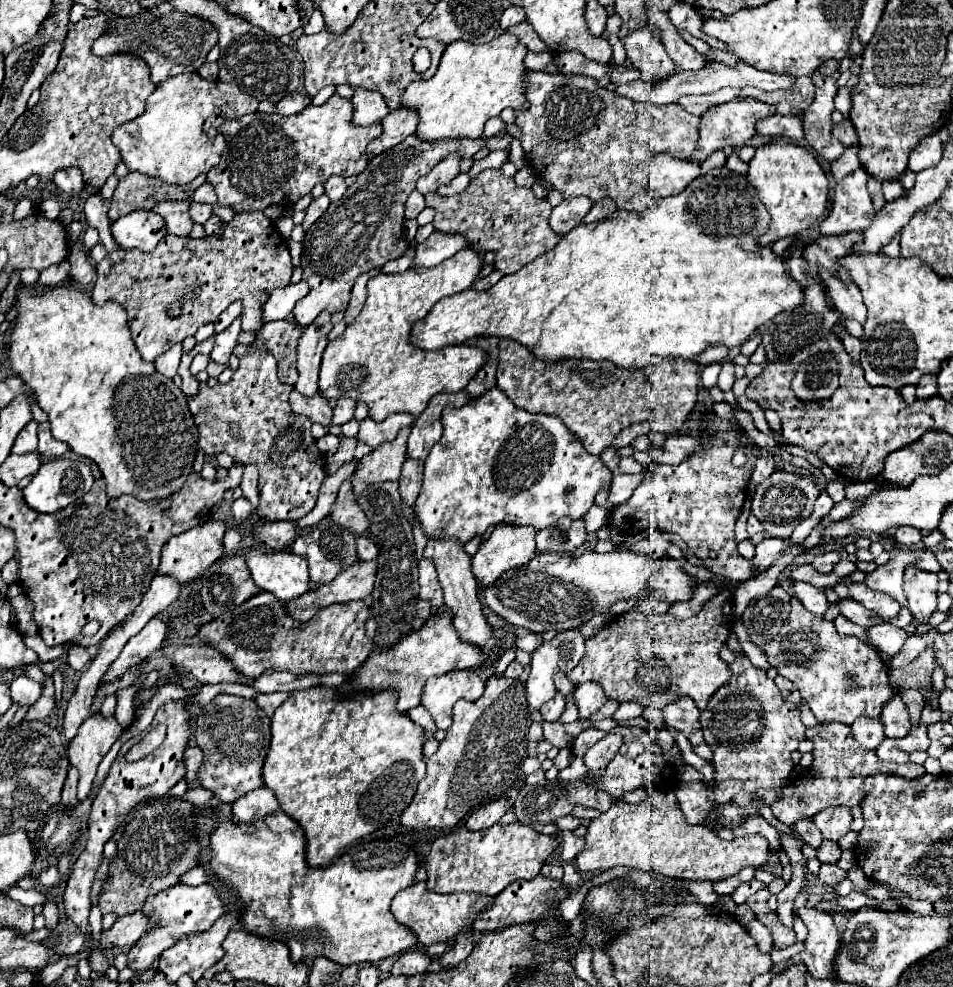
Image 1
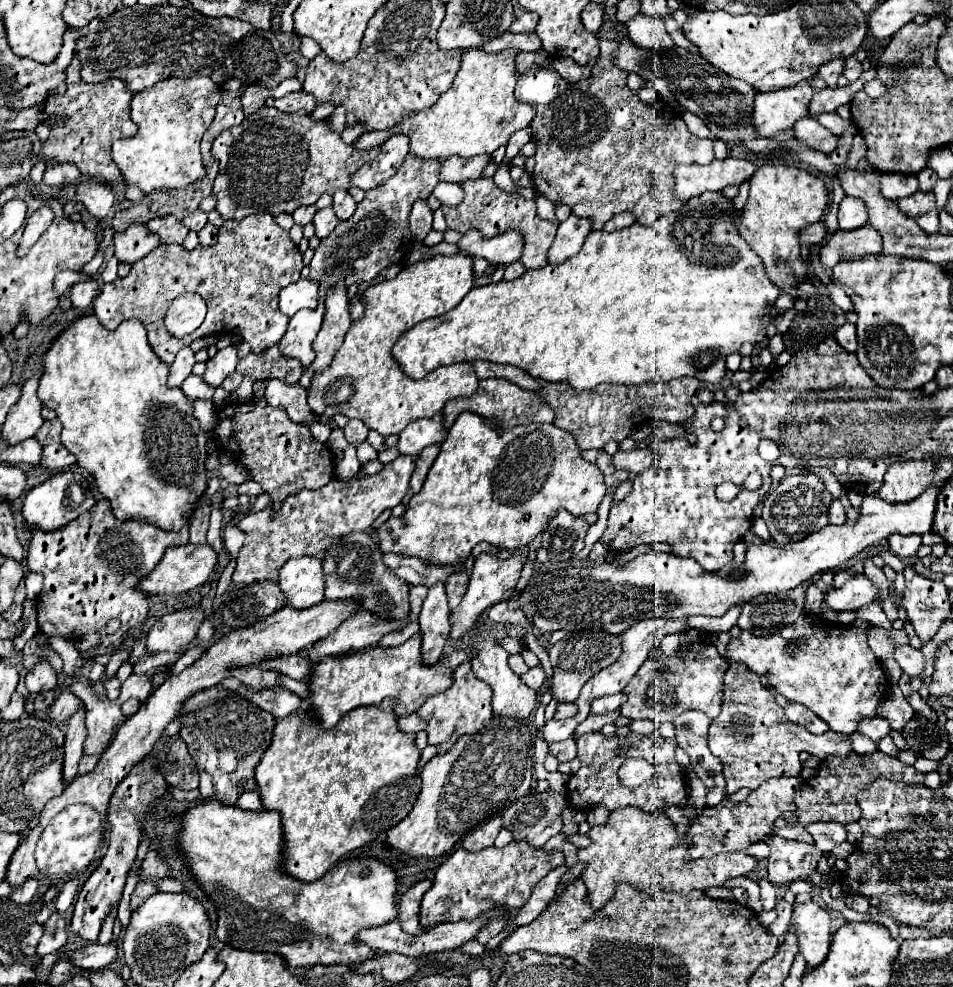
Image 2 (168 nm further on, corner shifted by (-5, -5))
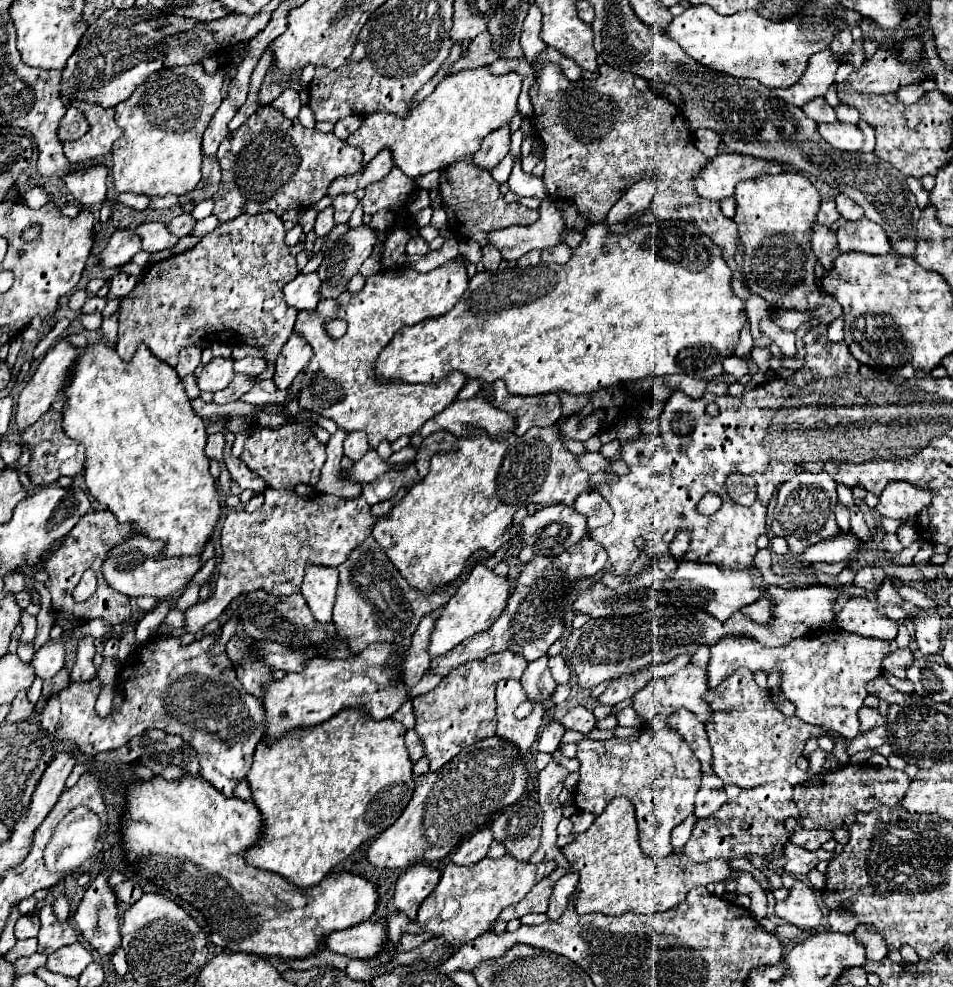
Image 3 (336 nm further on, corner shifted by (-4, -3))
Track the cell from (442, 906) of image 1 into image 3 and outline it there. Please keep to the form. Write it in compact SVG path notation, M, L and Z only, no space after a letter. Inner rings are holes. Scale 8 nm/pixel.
M415 863L395 883L395 893L393 893L395 907L405 911L409 919L415 919L419 906L436 887L440 877L439 870L423 863Z

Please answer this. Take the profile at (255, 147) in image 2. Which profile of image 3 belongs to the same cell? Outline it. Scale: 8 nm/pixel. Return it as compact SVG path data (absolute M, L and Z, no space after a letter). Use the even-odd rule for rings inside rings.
M271 105L259 107L237 131L219 145L221 185L213 197L217 219L231 221L241 213L255 215L273 211L281 215L289 209L307 209L327 195L333 179L353 175L363 169L357 147L347 145L335 133L307 129L299 119L287 119Z

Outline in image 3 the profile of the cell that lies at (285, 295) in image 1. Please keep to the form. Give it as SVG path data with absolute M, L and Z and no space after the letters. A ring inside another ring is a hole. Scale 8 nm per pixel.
M317 273L309 275L297 275L285 289L285 301L287 305L295 309L305 309L305 311L315 311L317 303L321 299L321 281Z

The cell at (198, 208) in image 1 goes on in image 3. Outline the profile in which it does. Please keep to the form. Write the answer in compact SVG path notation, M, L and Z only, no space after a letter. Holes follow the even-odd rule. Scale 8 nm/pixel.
M183 213L183 215L175 217L175 219L171 219L171 221L167 223L167 229L169 229L173 235L177 235L177 237L185 237L185 235L193 229L193 225L195 225L195 219L193 219L189 213Z

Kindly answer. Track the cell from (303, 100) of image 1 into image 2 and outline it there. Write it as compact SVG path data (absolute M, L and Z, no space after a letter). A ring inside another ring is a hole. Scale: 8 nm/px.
M298 91L298 93L290 93L282 99L276 99L274 107L284 113L298 113L298 111L312 113L316 109L316 99L306 91Z

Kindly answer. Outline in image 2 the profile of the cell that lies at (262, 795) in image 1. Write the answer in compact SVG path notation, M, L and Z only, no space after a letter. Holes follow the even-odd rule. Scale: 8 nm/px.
M246 791L246 793L242 793L242 795L238 797L236 807L244 809L244 811L264 811L264 805L262 805L260 795L254 793L254 791Z

